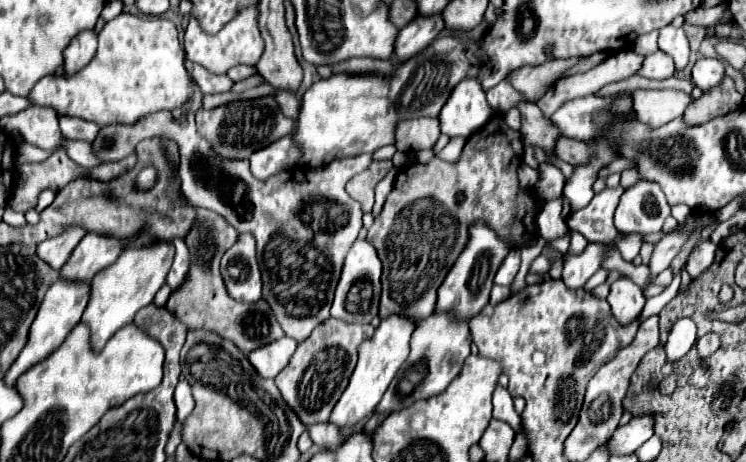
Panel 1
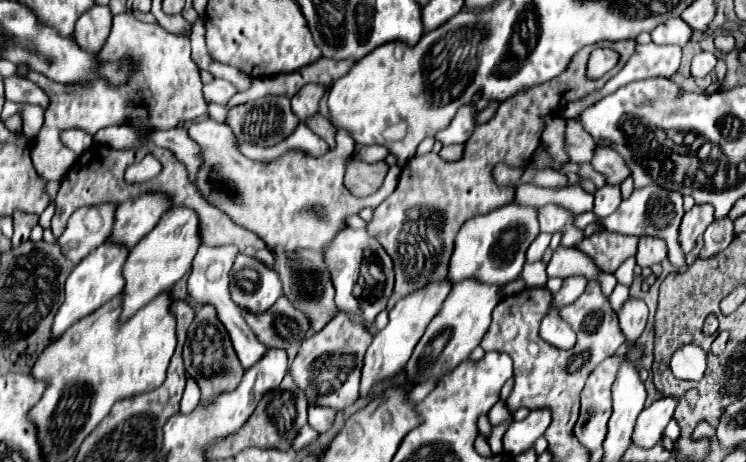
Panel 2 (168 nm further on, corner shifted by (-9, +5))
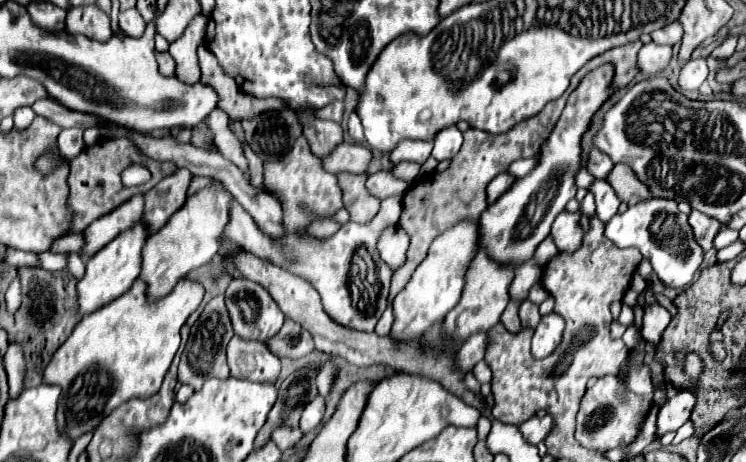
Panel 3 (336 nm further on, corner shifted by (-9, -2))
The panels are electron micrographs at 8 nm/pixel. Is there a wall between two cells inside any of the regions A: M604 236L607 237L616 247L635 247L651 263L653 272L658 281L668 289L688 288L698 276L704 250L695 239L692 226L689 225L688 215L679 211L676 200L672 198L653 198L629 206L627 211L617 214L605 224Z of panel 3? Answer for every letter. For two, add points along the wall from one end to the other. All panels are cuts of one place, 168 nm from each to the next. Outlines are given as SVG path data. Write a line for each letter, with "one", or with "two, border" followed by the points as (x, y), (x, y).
A: one

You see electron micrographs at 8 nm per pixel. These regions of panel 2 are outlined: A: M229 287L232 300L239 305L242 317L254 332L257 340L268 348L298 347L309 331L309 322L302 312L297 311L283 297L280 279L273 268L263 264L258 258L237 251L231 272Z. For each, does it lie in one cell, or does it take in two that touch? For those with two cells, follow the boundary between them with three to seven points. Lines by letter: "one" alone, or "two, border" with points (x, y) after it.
A: two, border (282, 297), (280, 296), (263, 311), (255, 312), (249, 311), (244, 306), (239, 307)

